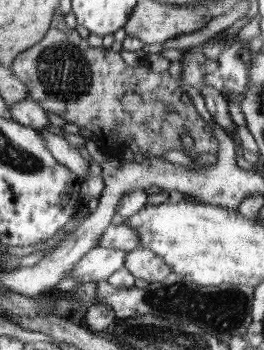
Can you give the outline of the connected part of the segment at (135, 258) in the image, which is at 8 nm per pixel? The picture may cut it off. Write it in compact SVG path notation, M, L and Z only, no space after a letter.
M141 246L126 254L124 267L135 278L149 283L162 281L172 272L171 267L158 254Z

